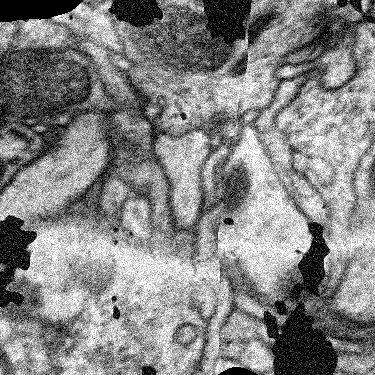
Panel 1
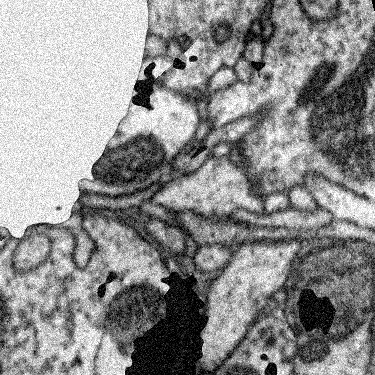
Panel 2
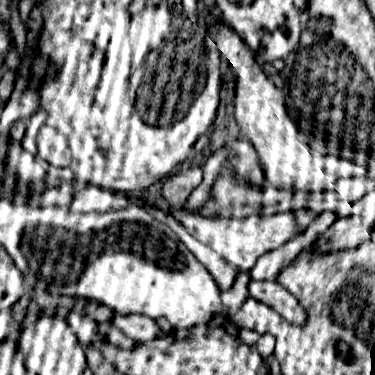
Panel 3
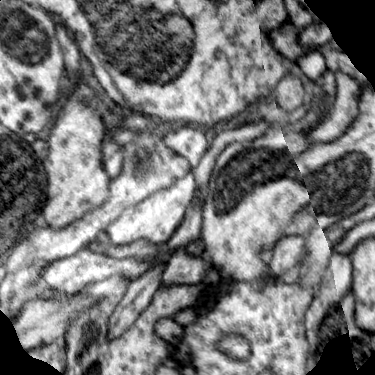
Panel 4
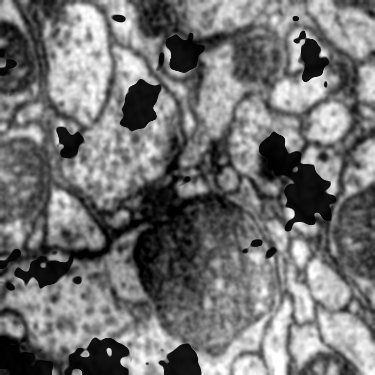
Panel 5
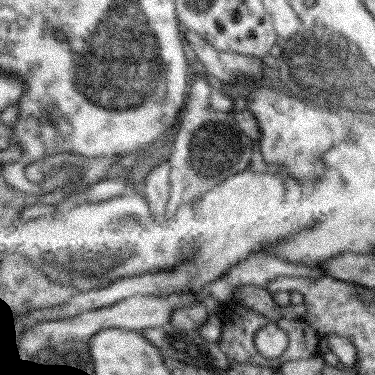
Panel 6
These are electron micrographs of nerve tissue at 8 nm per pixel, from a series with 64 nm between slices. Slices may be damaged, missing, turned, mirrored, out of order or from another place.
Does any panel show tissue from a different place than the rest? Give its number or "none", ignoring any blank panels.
5

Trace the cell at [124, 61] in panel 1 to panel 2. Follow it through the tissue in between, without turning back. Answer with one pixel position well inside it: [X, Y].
[299, 197]

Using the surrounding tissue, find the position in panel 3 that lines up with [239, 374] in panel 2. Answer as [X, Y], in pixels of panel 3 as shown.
[242, 2]

